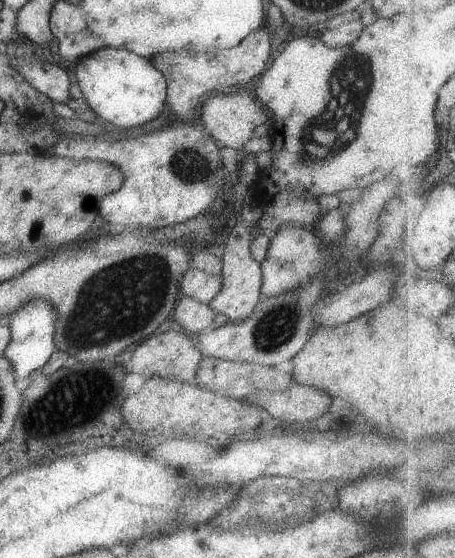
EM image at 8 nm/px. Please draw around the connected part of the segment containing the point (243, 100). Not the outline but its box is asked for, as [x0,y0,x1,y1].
[201,87,267,151]

